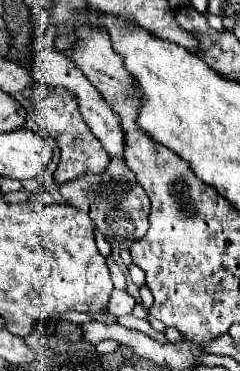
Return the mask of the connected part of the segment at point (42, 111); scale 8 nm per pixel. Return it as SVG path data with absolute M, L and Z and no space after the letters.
M35 84L31 102L33 102L33 112L35 112L35 122L39 126L43 122L43 130L51 138L55 138L55 142L61 150L61 158L59 158L57 170L53 174L55 184L61 186L67 180L73 180L75 176L81 176L83 172L99 174L99 172L103 172L103 168L107 168L111 156L105 152L101 142L93 136L89 126L81 118L79 104L77 104L77 98L75 98L73 92L69 92L67 88L51 88L47 84Z

